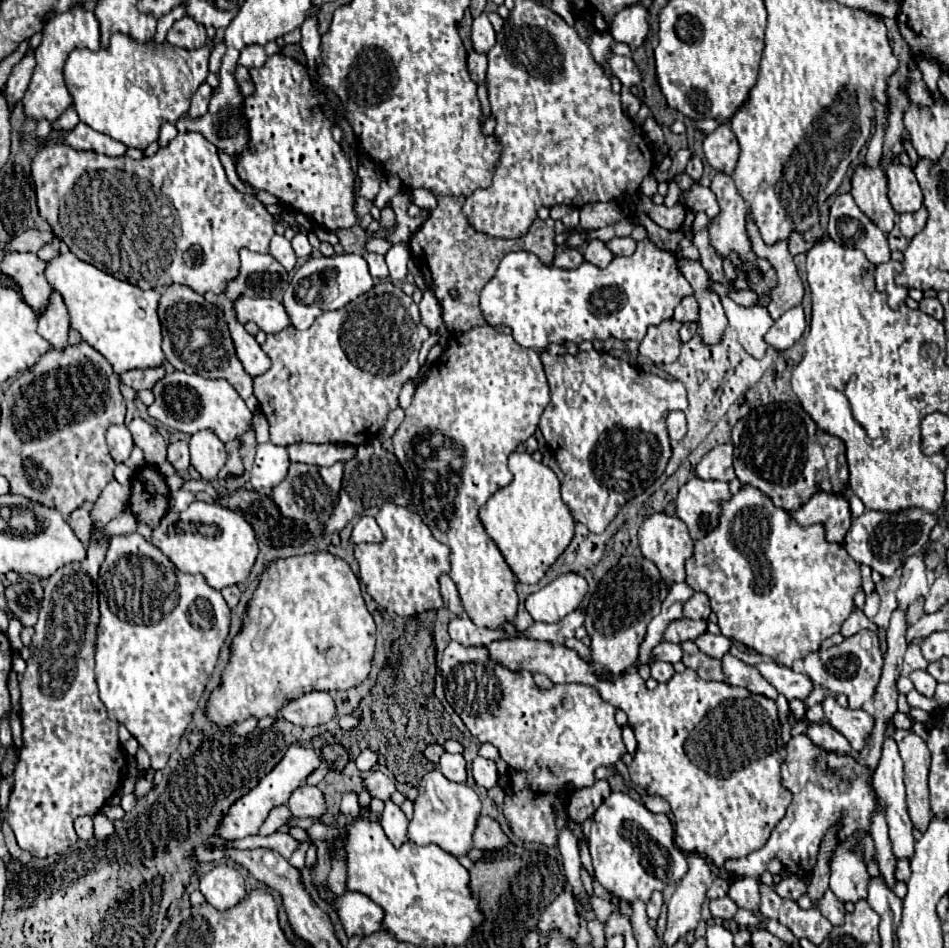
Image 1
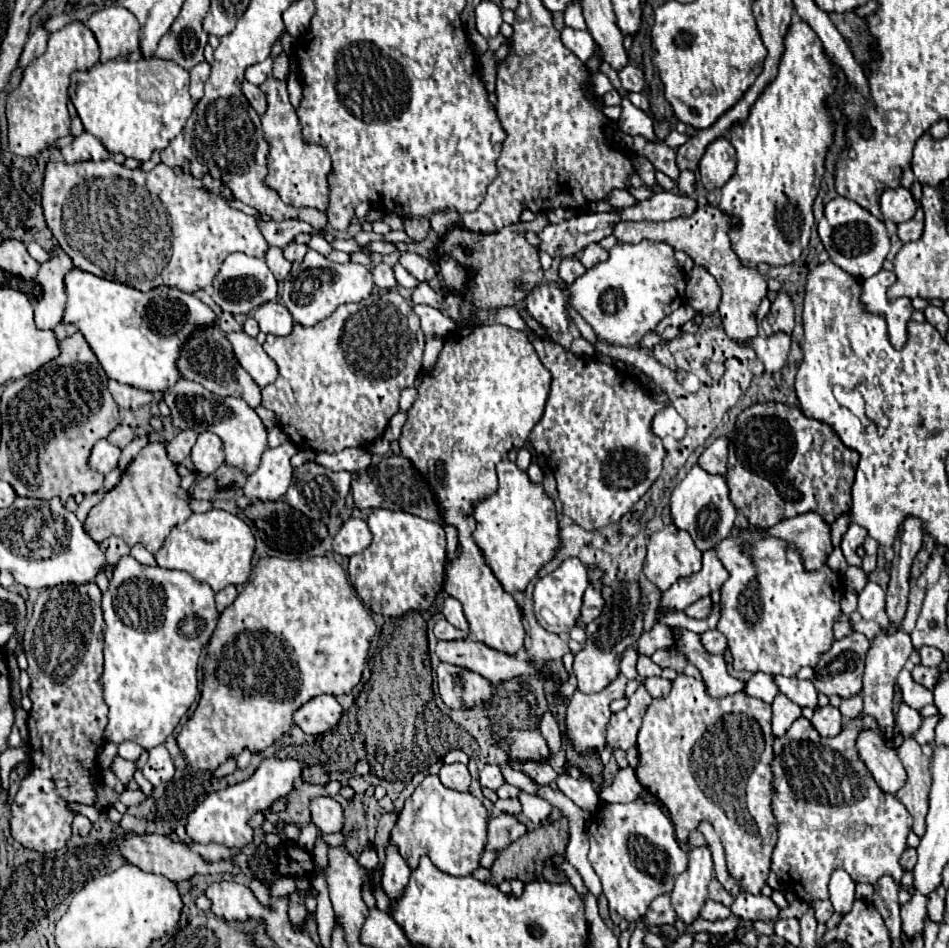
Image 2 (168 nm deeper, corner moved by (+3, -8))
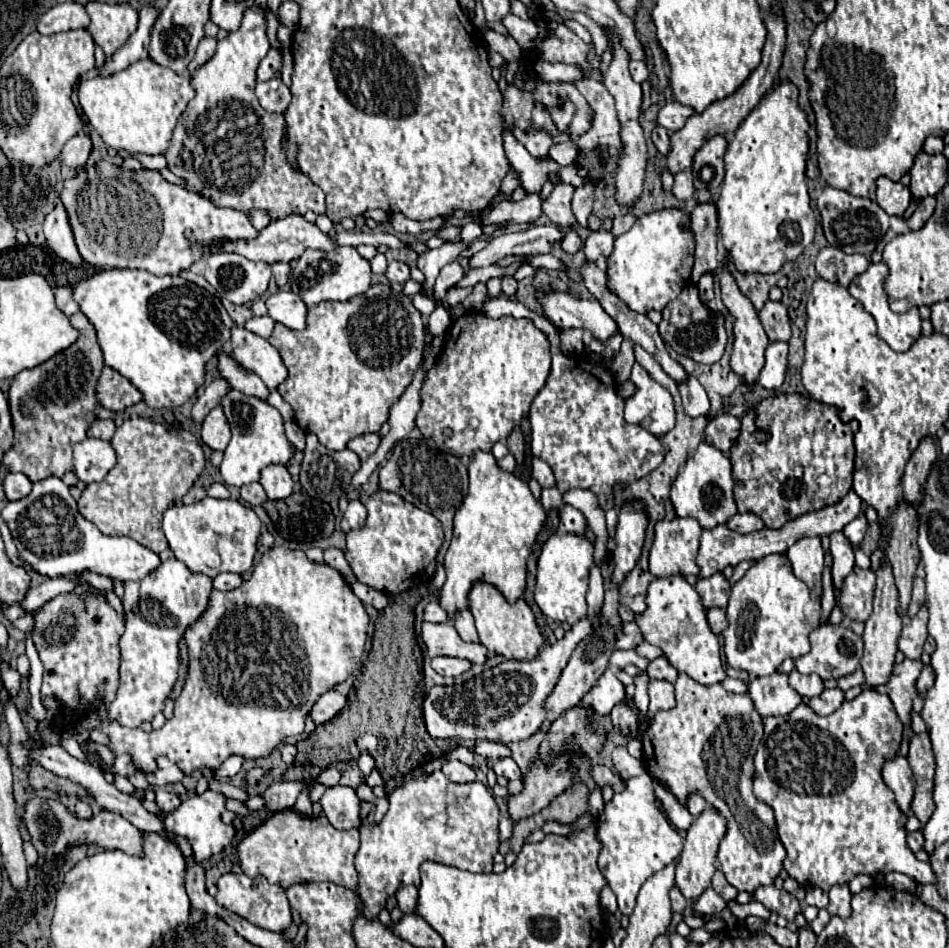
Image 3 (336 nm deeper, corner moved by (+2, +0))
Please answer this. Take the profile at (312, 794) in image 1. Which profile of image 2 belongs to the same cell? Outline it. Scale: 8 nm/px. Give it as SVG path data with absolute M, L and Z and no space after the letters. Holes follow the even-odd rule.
M322 796L322 798L310 800L310 814L312 814L312 822L318 826L320 832L332 834L342 830L344 812L334 798Z

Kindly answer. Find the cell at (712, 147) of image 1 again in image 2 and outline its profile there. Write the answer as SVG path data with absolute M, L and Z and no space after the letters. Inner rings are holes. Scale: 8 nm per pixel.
M720 136L708 144L700 160L700 182L706 190L720 190L736 172L736 150L728 138Z

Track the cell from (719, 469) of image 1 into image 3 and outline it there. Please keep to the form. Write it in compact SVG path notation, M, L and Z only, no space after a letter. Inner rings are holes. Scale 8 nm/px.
M719 414L709 420L703 440L709 442L711 446L717 446L723 454L727 454L729 448L733 446L733 442L737 440L739 432L741 432L741 422L737 416Z

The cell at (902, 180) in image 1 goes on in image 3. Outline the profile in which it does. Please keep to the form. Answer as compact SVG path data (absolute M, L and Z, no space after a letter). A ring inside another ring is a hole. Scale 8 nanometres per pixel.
M879 176L875 180L875 200L889 216L903 216L903 212L909 208L911 194L907 186Z

